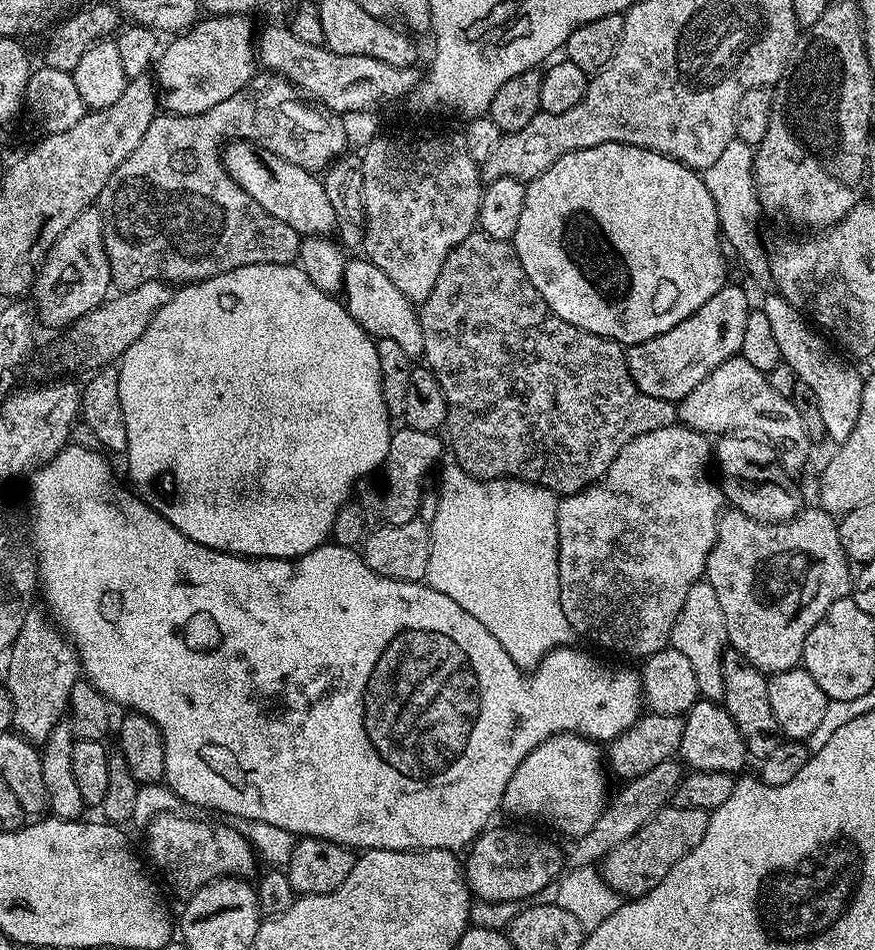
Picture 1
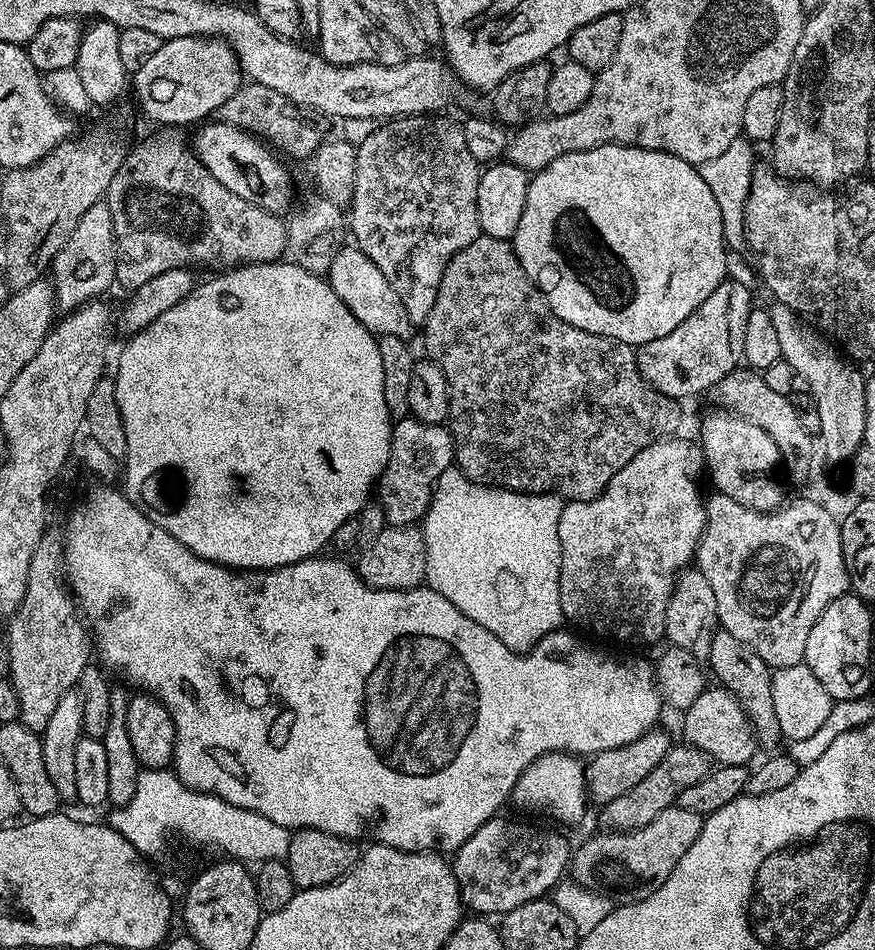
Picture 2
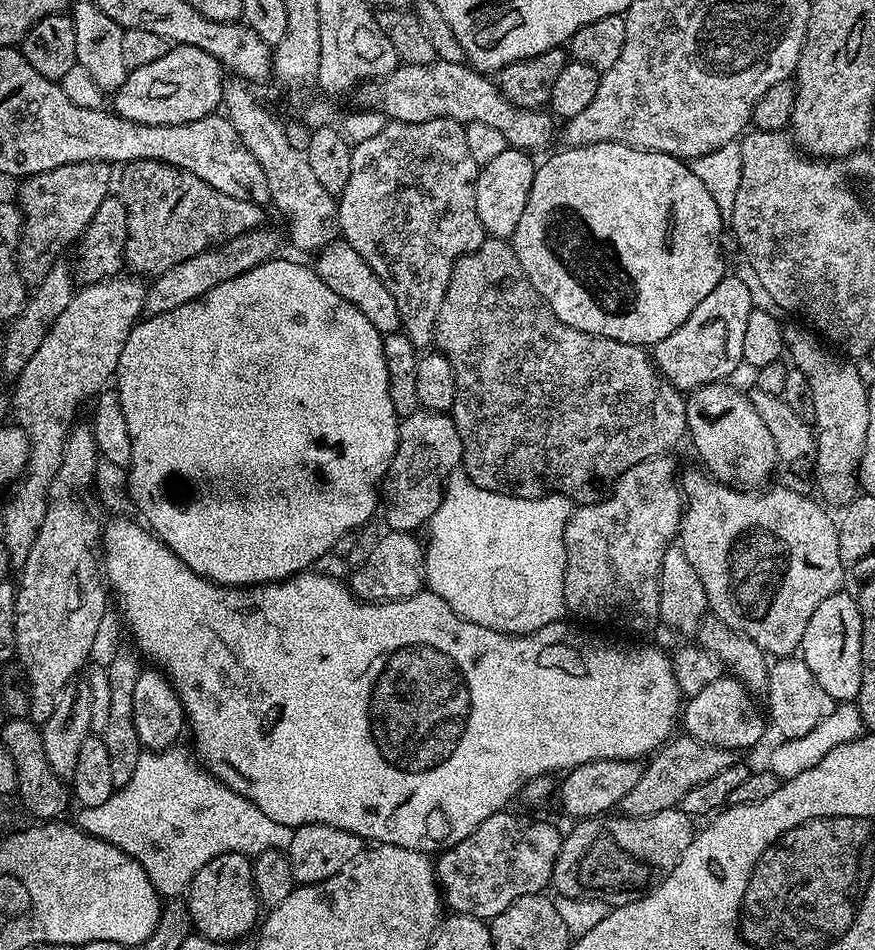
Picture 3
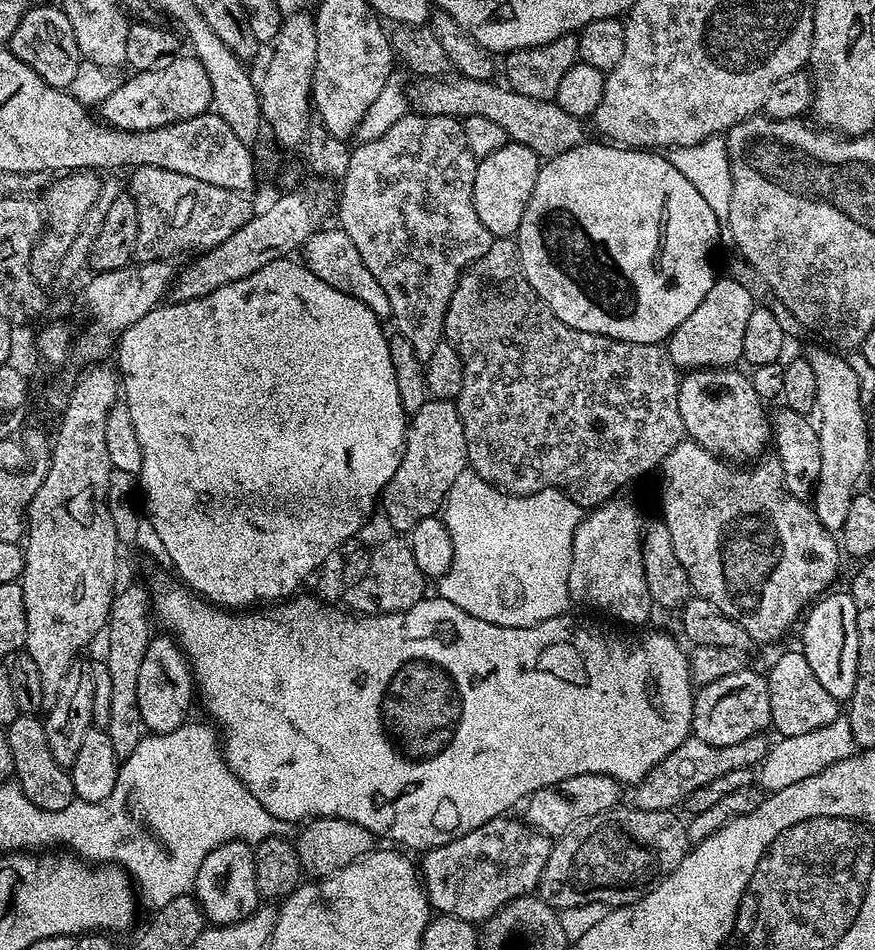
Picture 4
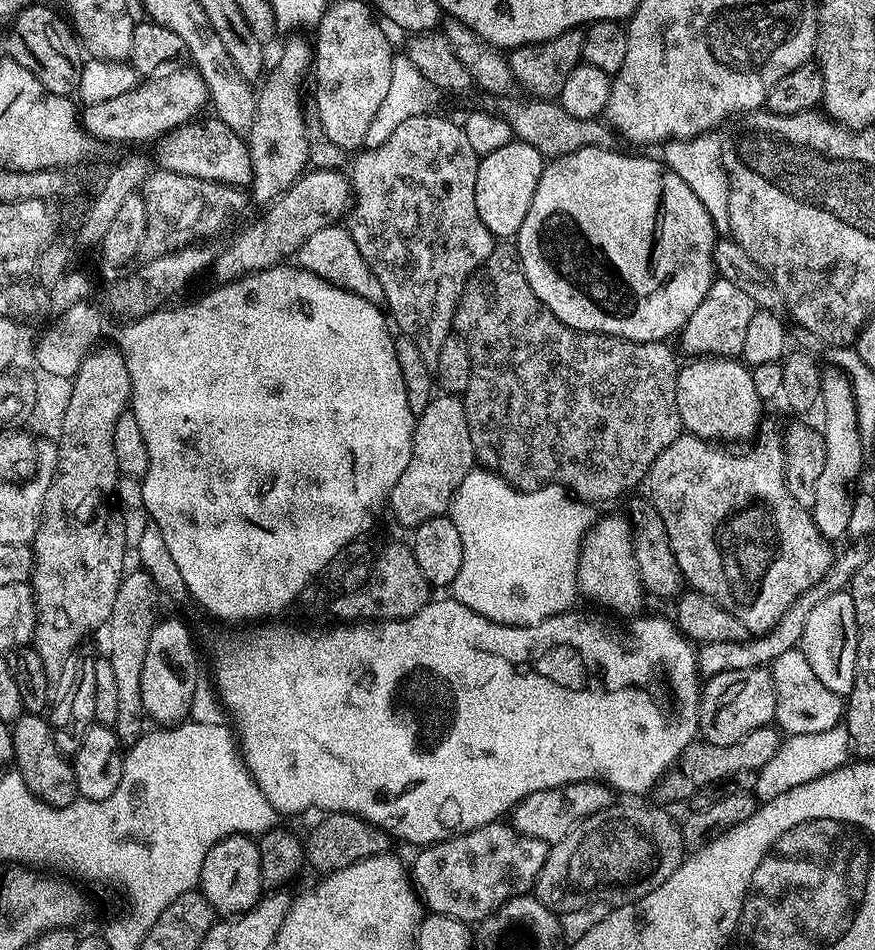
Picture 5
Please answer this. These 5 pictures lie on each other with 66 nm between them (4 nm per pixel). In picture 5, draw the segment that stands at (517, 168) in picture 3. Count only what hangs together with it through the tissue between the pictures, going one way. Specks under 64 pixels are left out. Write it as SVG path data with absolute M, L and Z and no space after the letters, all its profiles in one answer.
M515 138L499 150L480 157L478 178L474 178L474 206L478 206L478 218L486 222L486 230L490 230L492 237L514 238L518 234L526 213L530 211L530 202L534 202L534 190L538 190L538 178L542 178L545 163L545 156L534 150L534 146Z

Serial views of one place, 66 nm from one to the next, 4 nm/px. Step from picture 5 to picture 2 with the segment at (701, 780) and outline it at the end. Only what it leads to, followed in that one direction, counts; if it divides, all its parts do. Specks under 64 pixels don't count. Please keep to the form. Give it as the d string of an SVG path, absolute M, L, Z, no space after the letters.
M687 742L677 743L668 751L666 758L662 758L662 762L658 762L658 766L654 766L642 782L638 782L638 786L626 790L626 794L621 794L619 798L614 798L614 802L599 809L603 827L613 832L628 832L631 828L646 826L646 822L654 822L662 810L675 805L678 794L682 794L686 786L694 786L694 782L706 778L709 771L710 761L706 753Z

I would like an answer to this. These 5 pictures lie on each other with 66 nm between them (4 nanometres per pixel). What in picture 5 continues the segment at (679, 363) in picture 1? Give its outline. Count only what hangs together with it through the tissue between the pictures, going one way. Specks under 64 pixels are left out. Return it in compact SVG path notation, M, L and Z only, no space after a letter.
M719 278L713 279L706 298L702 298L702 306L698 306L694 314L690 314L678 340L684 343L686 351L692 352L688 354L739 357L742 342L746 342L746 329L750 326L750 318L754 318L757 310L755 302L743 290L738 290L738 286Z

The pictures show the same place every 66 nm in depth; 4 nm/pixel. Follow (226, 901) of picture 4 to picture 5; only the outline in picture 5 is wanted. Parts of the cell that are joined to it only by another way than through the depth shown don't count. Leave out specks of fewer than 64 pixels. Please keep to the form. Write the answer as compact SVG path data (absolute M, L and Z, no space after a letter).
M238 835L219 840L206 854L206 862L202 862L198 888L221 917L237 916L250 910L262 895L259 843L251 836Z

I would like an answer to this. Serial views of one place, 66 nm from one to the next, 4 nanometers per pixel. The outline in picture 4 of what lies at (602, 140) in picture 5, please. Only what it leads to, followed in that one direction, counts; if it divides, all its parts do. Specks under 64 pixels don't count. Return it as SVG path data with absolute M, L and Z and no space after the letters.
M420 78L415 81L416 85L411 85L410 88L410 100L414 105L416 103L415 111L417 113L426 116L454 116L457 118L463 118L465 116L477 116L478 118L490 118L493 122L498 122L498 126L502 126L502 130L506 130L509 141L514 144L521 144L522 146L530 146L530 150L534 150L534 154L538 154L541 158L551 158L557 156L558 154L566 154L566 150L574 150L574 146L585 143L586 136L584 136L584 124L585 121L579 116L574 114L566 114L566 110L562 110L562 106L558 106L551 100L539 100L538 98L526 98L522 94L512 91L511 88L507 86L501 86L499 88L496 82L491 82L489 80L466 80L463 78Z

